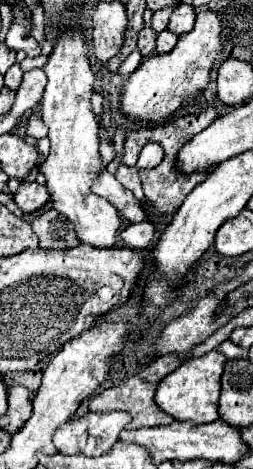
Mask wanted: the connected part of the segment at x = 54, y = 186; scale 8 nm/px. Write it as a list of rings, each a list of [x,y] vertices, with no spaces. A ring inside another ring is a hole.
[[[62,34],[44,66],[44,72],[48,84],[42,98],[42,122],[50,130],[50,154],[38,170],[46,176],[46,188],[54,208],[76,226],[80,242],[94,248],[112,248],[118,242],[120,216],[108,200],[92,192],[92,184],[104,170],[104,164],[98,152],[98,120],[90,108],[94,74],[88,64],[88,48],[82,36]]]

